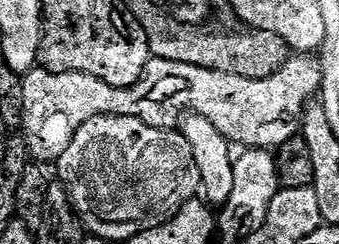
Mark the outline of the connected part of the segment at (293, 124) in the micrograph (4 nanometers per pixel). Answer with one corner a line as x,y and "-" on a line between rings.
298,53
286,60
283,67
276,73
272,73
272,77
264,77
263,79
249,79
248,77
236,77
236,73
216,73
212,69
200,69
196,65
184,65
180,61
164,61
163,59
151,58
148,65
144,69
144,73
140,77
140,81
136,81
136,85
131,87
113,87
104,81
100,81
91,75
84,73
76,73
75,71
65,71
64,73
56,73
55,71
47,71
45,67
35,66
33,71
27,71
22,75
22,100
24,101
24,109
22,110
22,121
20,124
20,134
26,139
26,150
31,160
39,159
42,163
57,164
58,158
62,156
62,151
68,149
68,145
72,141
72,137
80,129
80,125
84,125
88,121
92,121
101,115
123,115
124,117
136,117
140,121
144,121
149,127
160,127
170,129
175,126
187,113
199,115
208,121
212,121
212,125
216,125
216,129
220,129
220,133
232,145
239,143
242,149
277,149
286,144
290,139
295,138
299,134
300,124
302,123
302,115
305,113
308,104
322,90
322,61
321,58
315,57
310,53

